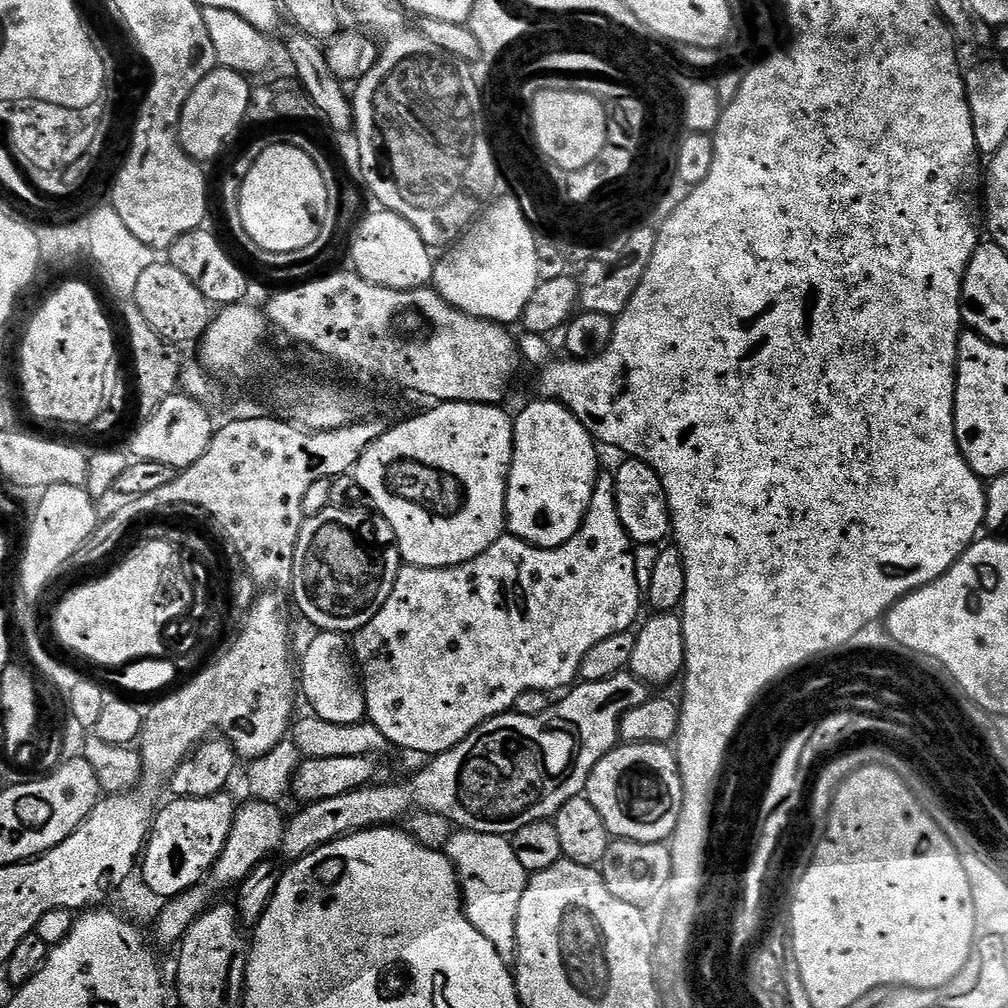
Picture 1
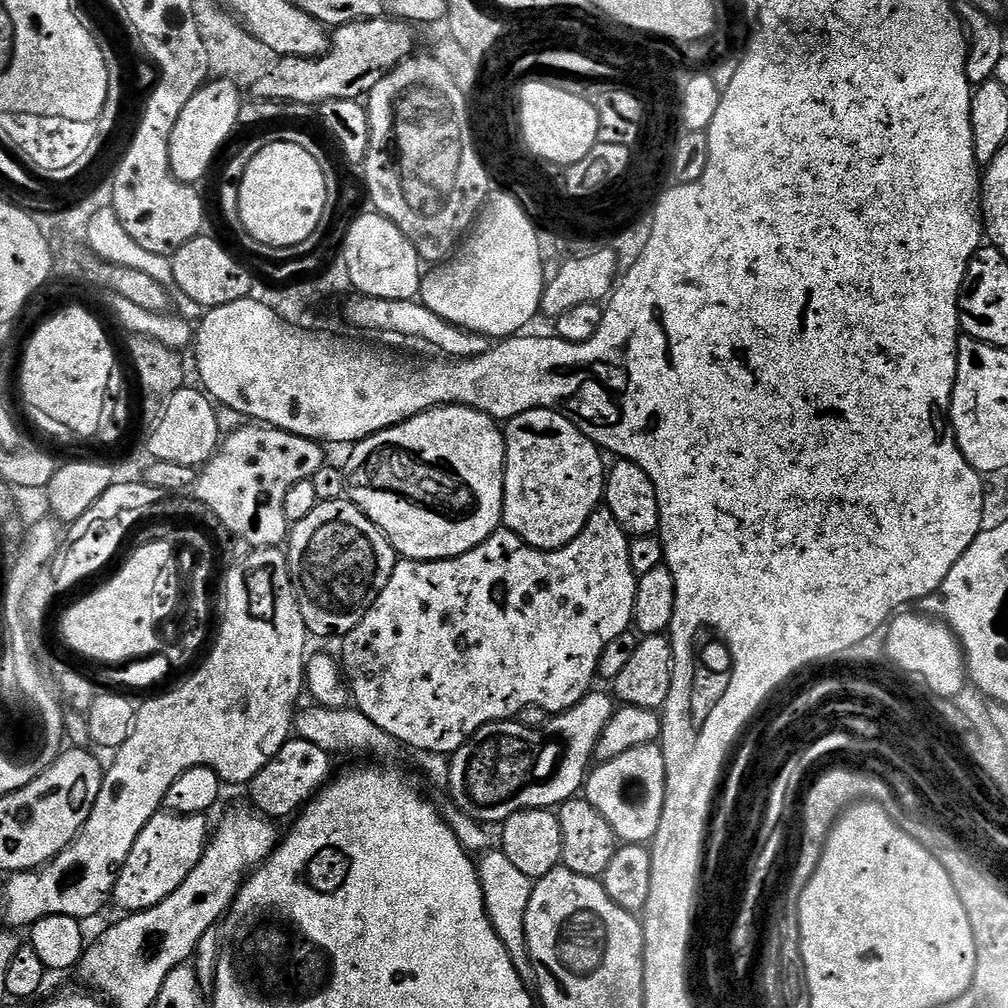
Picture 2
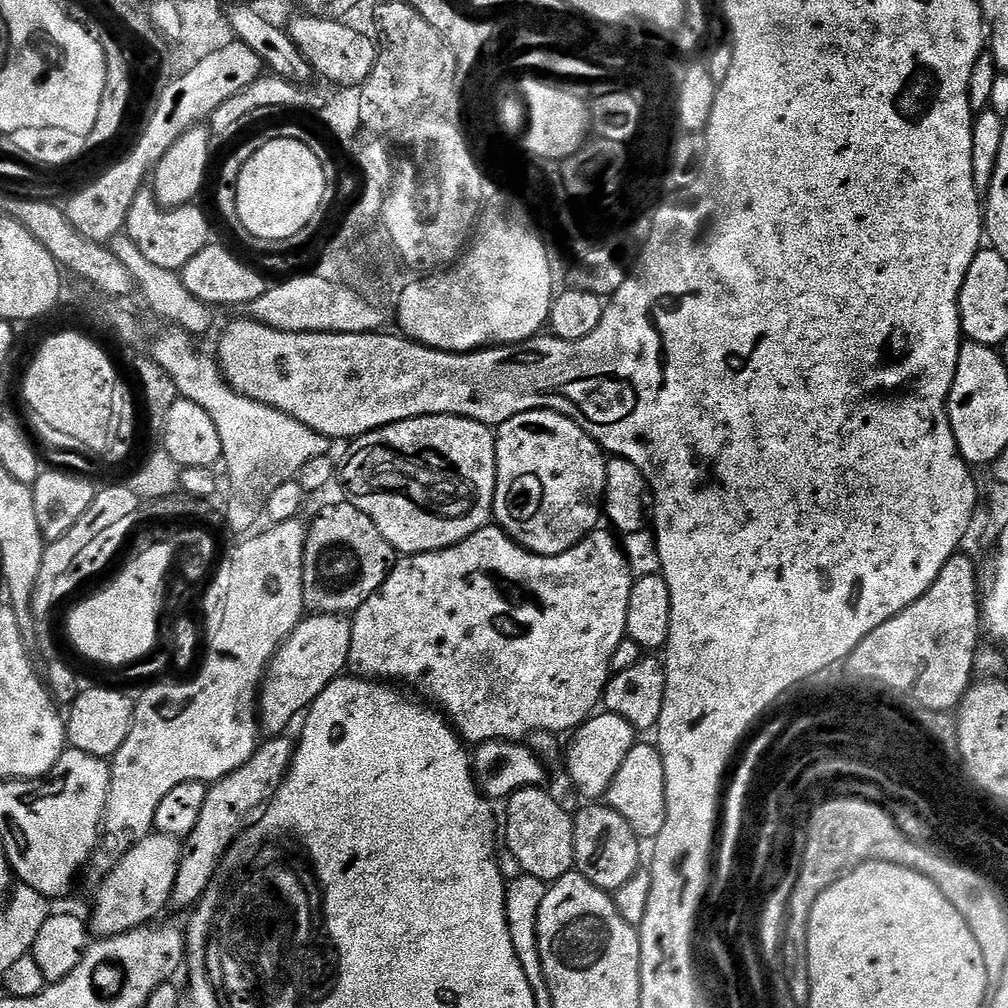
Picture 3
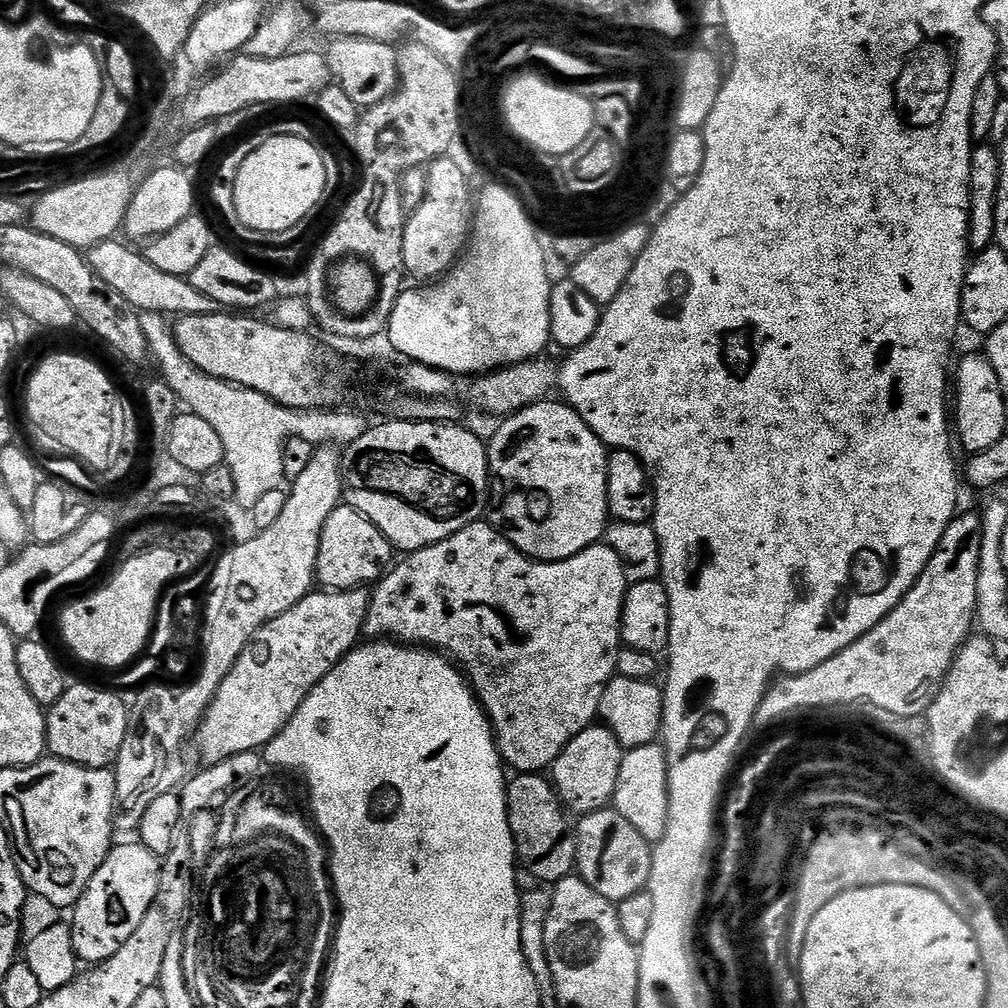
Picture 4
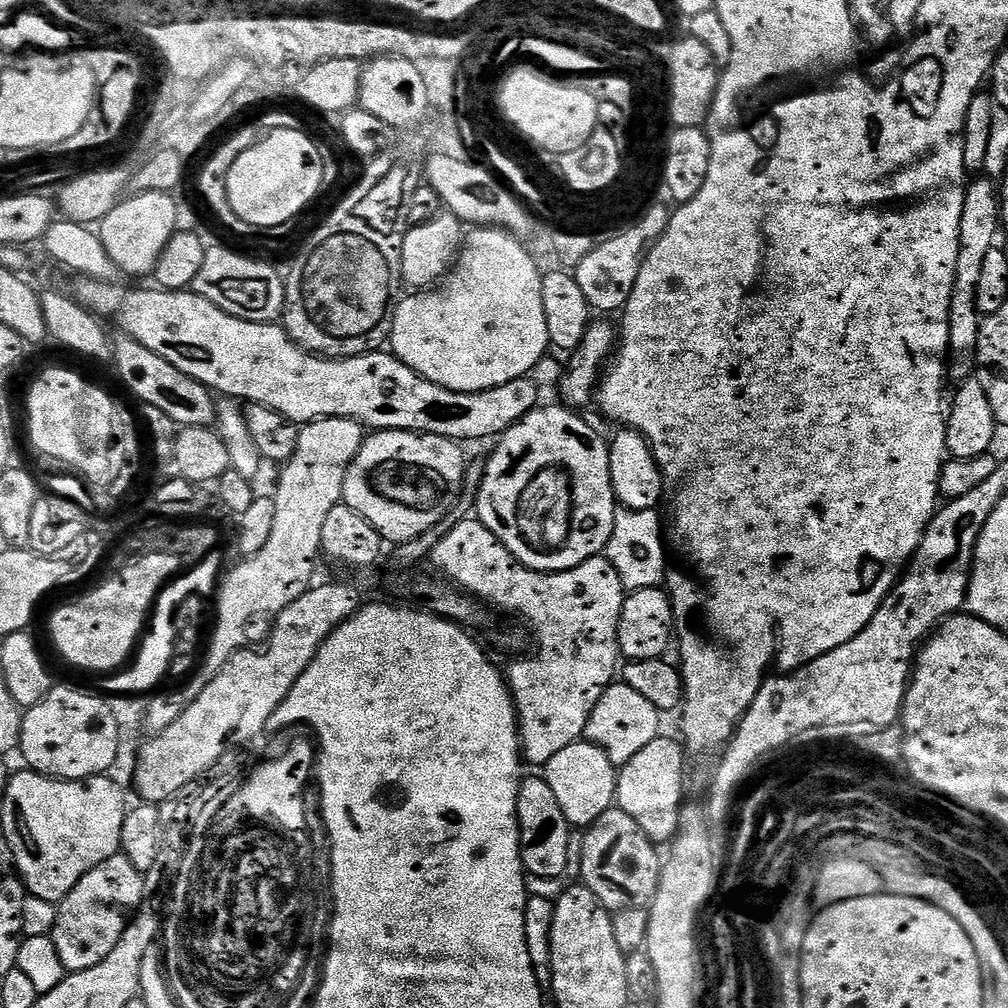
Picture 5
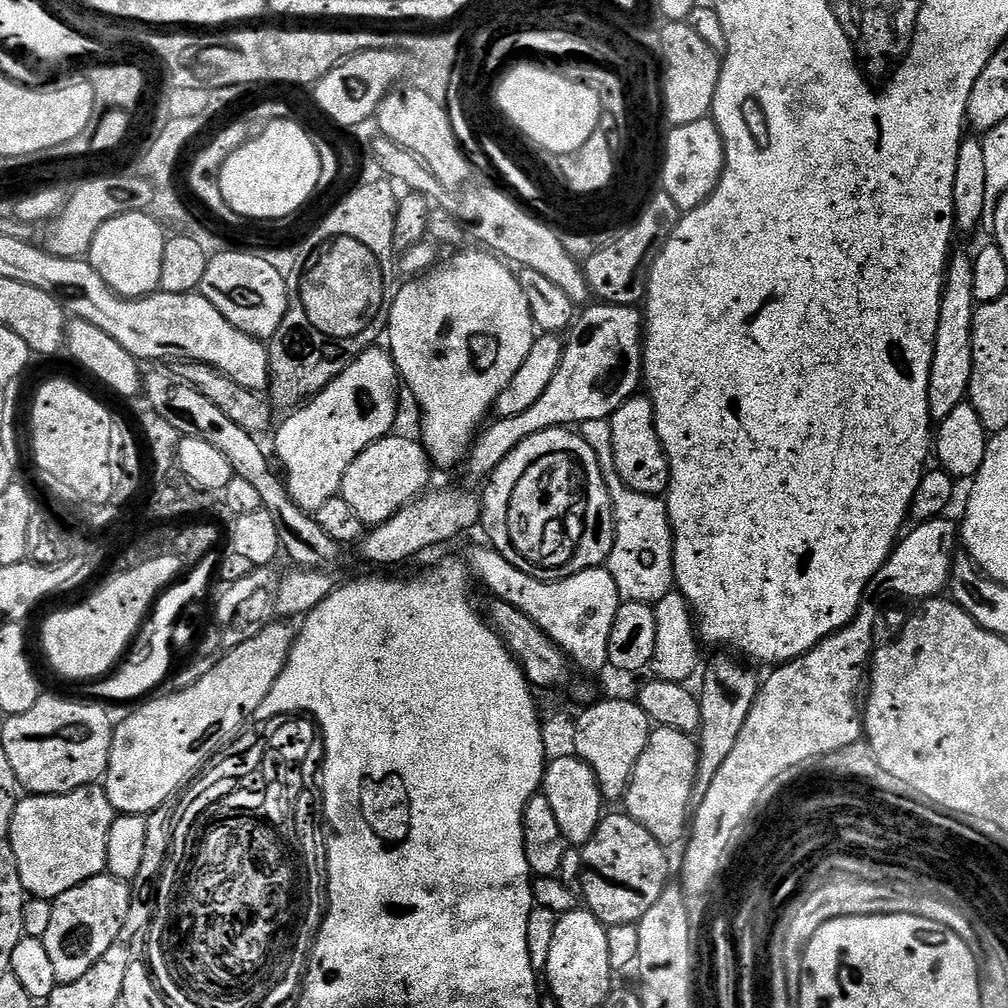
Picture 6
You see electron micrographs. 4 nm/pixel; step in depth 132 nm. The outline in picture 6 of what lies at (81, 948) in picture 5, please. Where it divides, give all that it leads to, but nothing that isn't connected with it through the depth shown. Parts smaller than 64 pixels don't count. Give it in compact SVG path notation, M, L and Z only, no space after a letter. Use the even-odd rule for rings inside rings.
M107 874L95 876L74 890L66 890L52 903L50 926L43 937L50 962L54 966L54 978L57 984L78 982L110 946L122 934L122 926L129 916L132 886L127 880L119 880Z

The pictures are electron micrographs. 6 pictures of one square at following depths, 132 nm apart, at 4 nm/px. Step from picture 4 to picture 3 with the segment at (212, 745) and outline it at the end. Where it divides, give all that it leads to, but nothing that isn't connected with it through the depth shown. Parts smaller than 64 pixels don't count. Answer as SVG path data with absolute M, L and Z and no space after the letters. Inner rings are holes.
M308 614L285 638L258 689L258 724L263 731L264 728L268 731L269 737L287 733L292 719L311 708L318 694L322 694L332 680L345 675L350 658L351 633L351 619Z

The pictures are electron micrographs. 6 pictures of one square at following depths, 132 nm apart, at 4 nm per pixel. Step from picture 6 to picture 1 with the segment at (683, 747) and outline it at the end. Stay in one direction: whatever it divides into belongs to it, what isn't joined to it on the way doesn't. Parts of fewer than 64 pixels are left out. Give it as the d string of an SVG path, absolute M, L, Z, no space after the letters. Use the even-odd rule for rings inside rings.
M621 743L594 766L586 795L613 837L651 844L667 841L676 828L684 797L675 751L666 744Z

